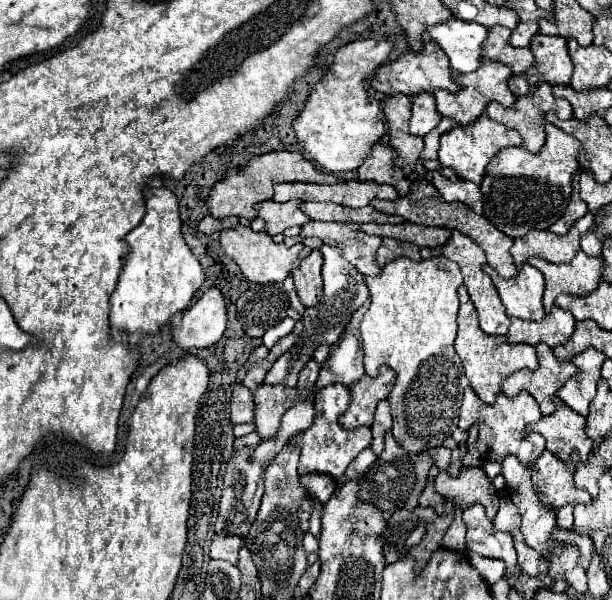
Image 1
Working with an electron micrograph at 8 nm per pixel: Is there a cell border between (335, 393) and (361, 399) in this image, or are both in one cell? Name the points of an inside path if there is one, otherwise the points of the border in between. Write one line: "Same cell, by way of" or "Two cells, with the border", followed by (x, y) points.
Two cells, with the border (350, 387), (351, 404), (348, 410), (346, 410), (346, 413), (339, 419), (340, 426), (348, 430), (353, 430), (361, 427), (371, 427)

